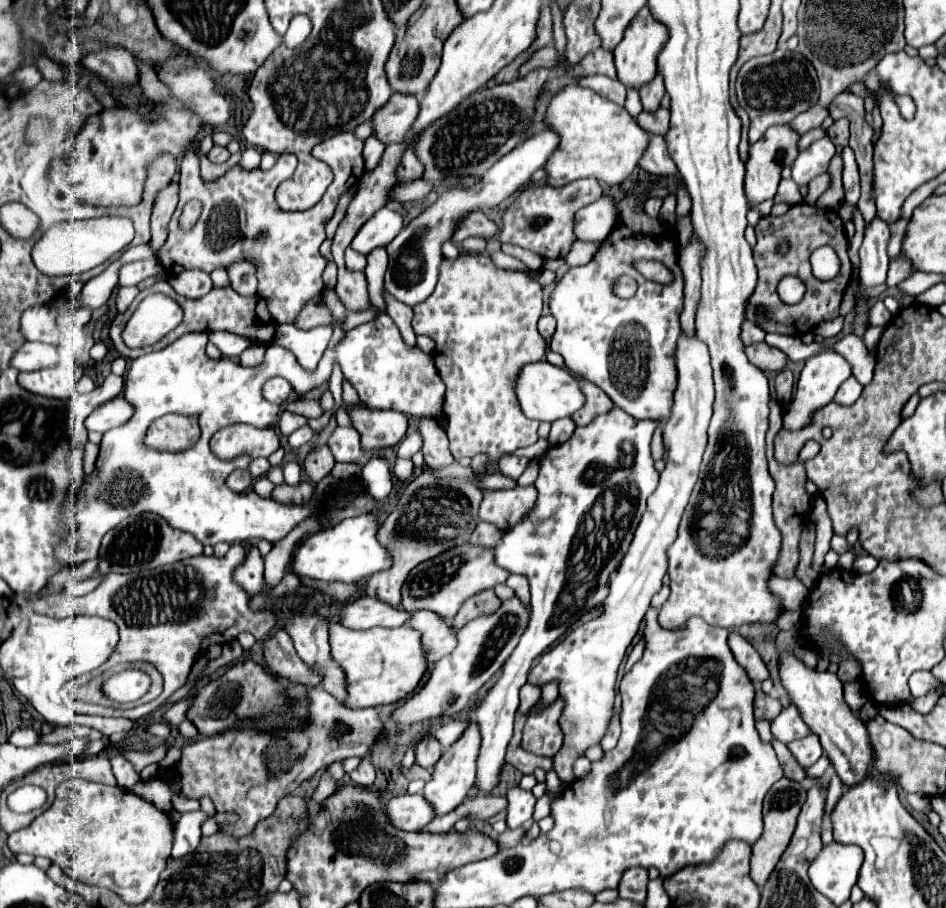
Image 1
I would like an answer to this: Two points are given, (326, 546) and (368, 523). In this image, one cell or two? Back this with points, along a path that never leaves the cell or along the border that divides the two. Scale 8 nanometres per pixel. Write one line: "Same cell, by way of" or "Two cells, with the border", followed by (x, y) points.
Same cell, by way of (330, 544)

